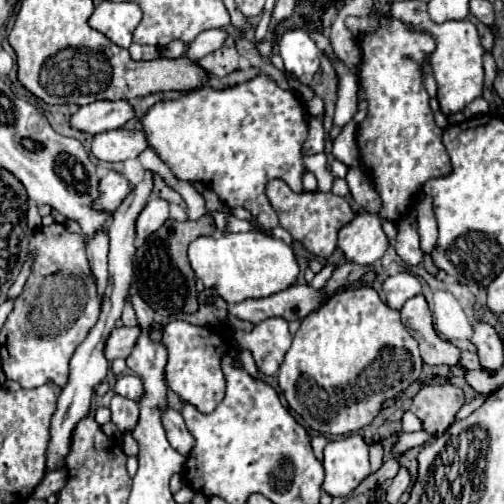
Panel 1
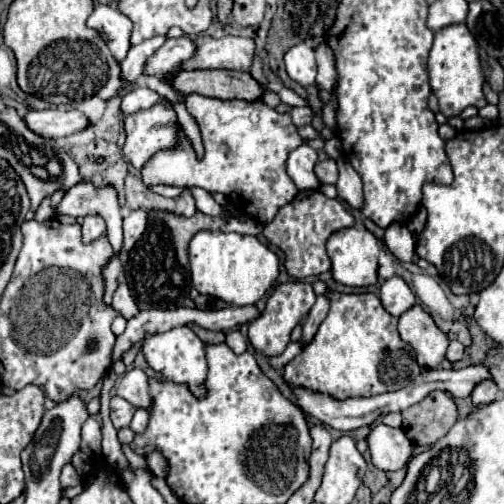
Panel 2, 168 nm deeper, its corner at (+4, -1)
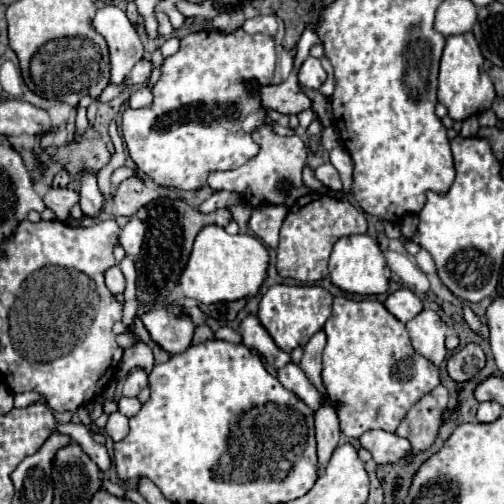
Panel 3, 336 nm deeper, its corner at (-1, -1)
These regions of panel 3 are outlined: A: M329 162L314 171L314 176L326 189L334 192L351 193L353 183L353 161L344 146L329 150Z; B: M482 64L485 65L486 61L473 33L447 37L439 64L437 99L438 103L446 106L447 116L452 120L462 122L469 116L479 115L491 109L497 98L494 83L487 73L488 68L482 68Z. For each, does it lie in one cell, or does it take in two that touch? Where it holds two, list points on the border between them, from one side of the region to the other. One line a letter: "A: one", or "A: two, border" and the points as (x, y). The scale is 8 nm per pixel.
A: two, border (329, 162), (337, 172), (343, 190)
B: one

